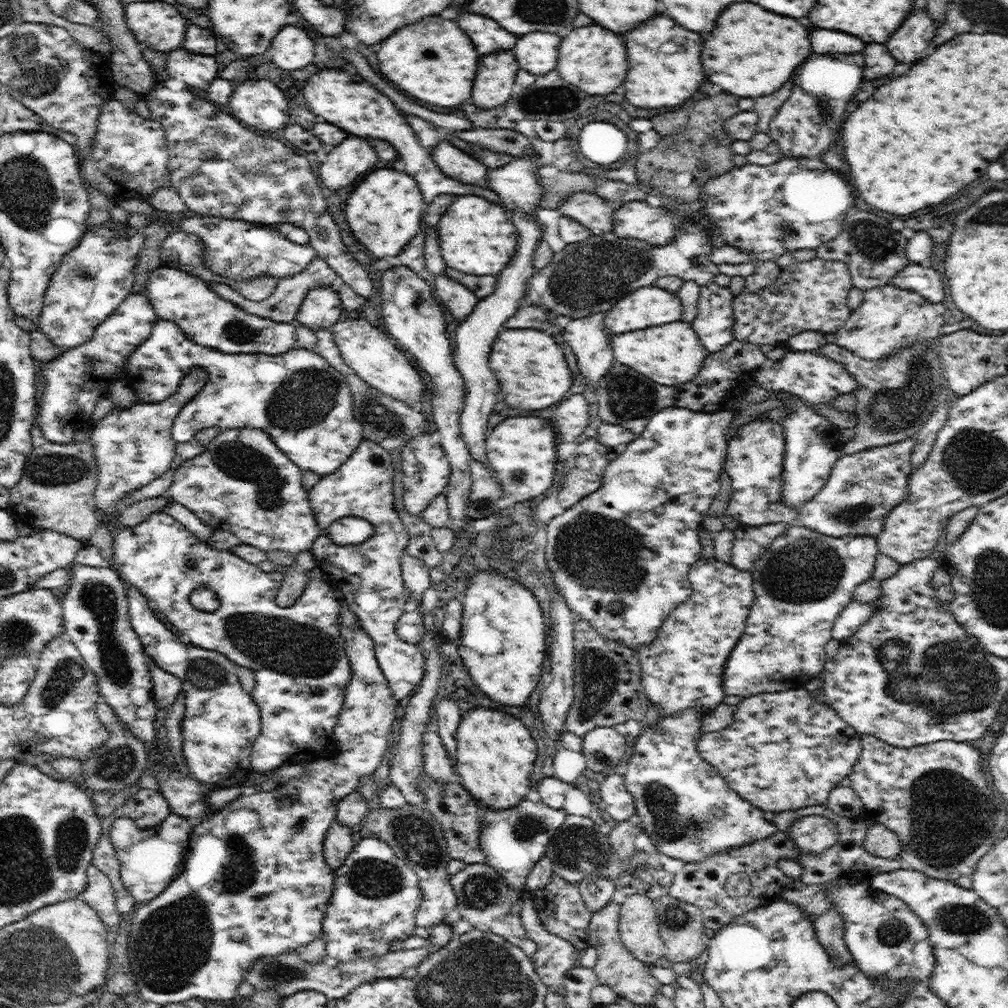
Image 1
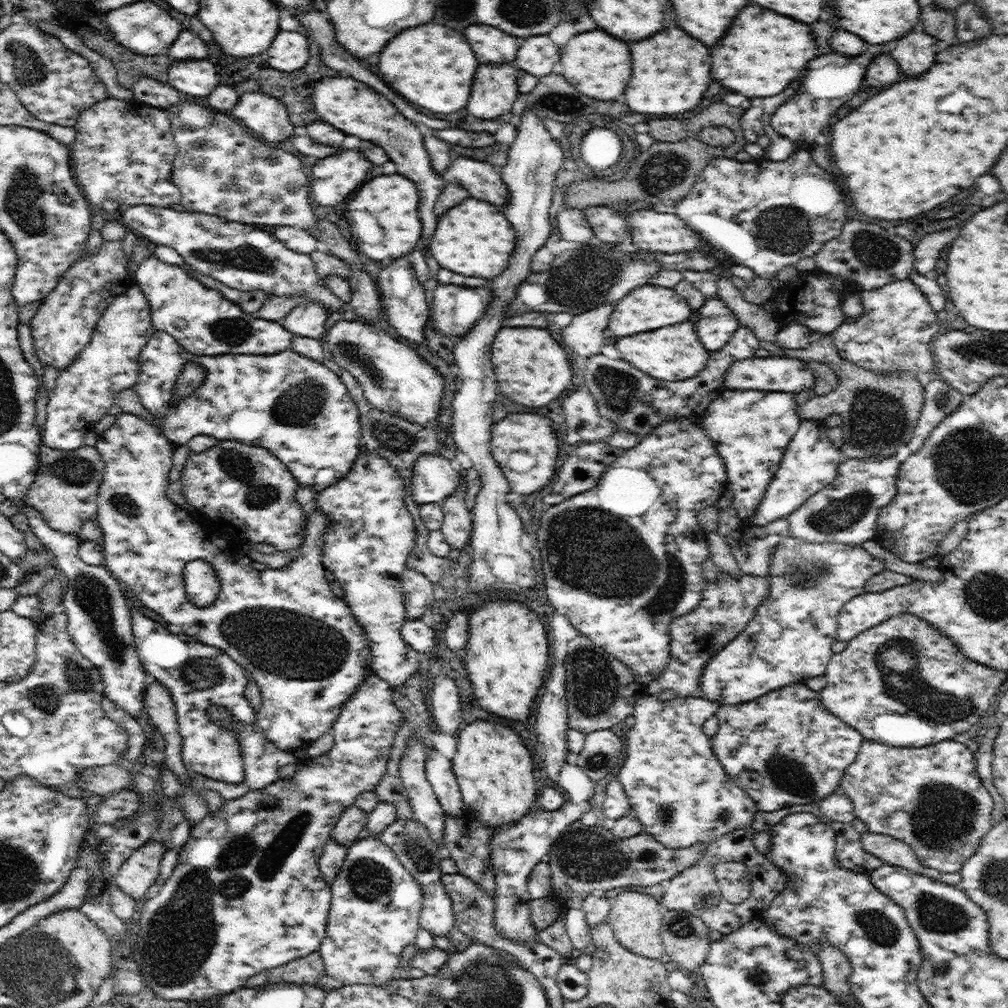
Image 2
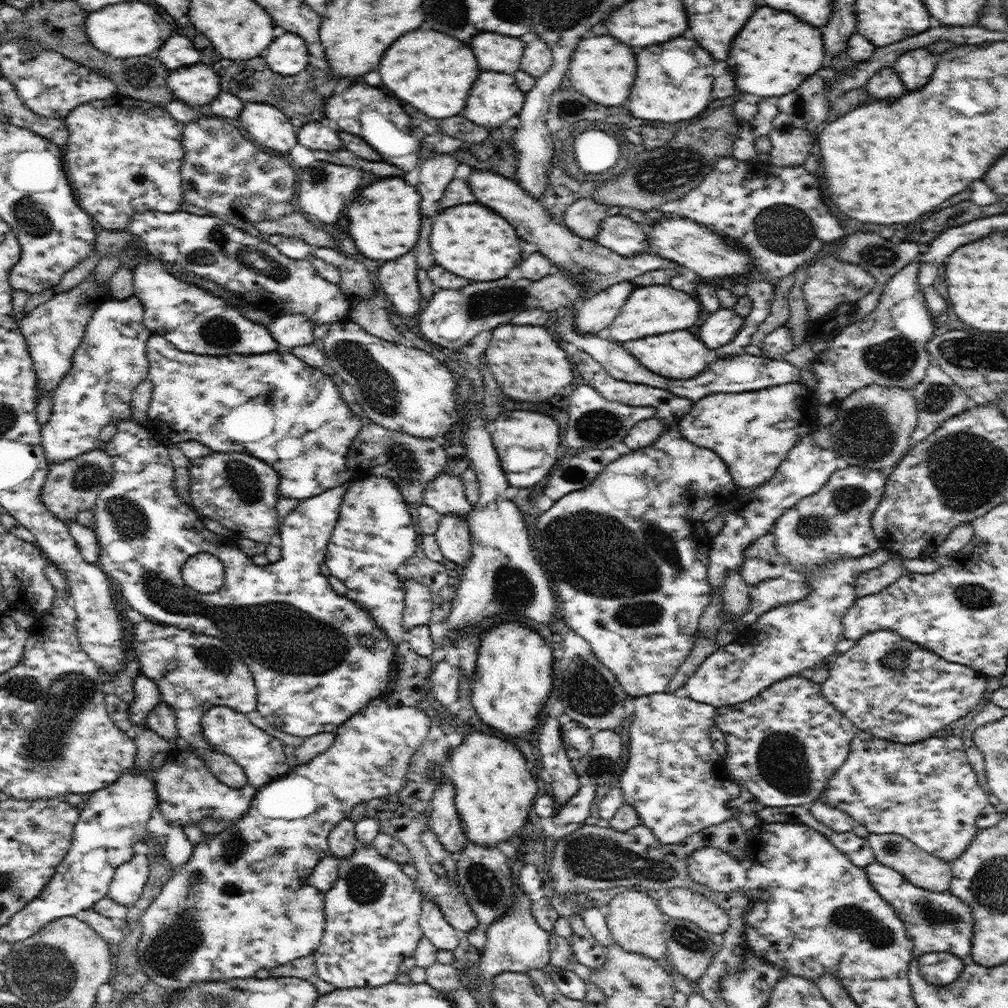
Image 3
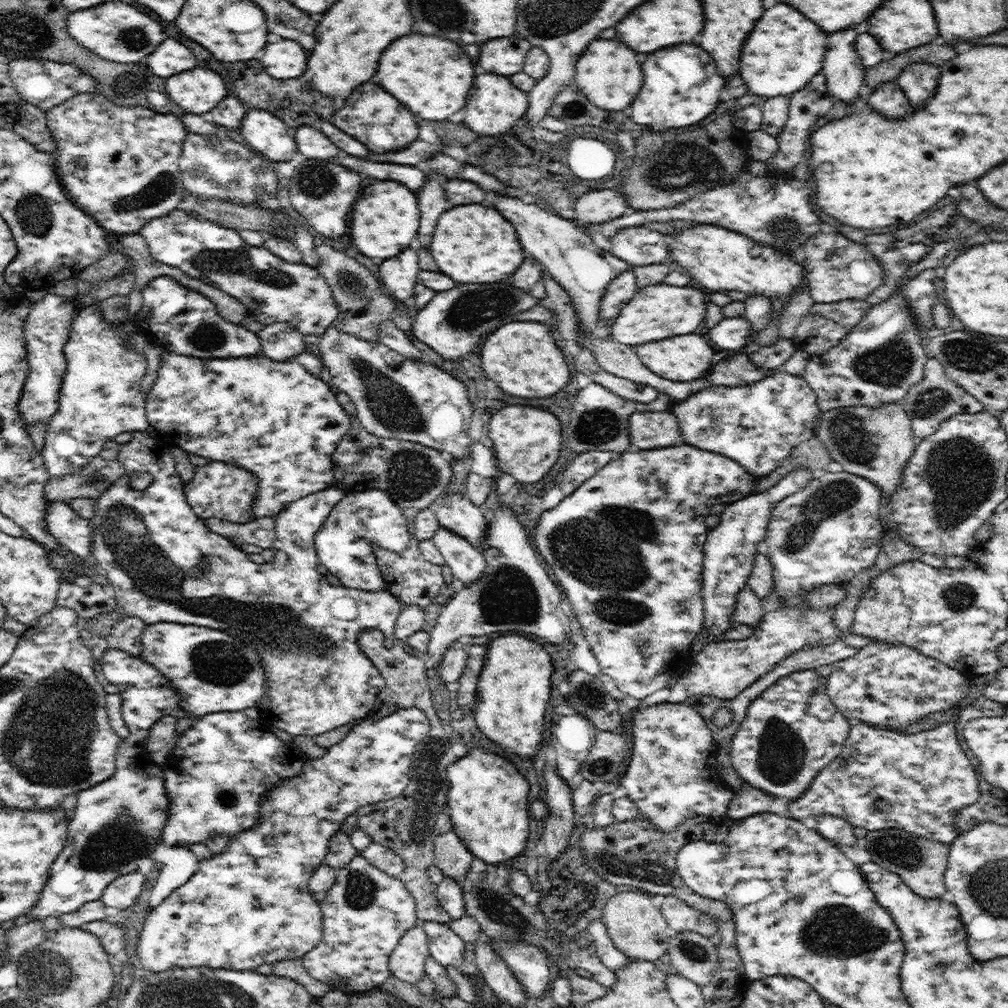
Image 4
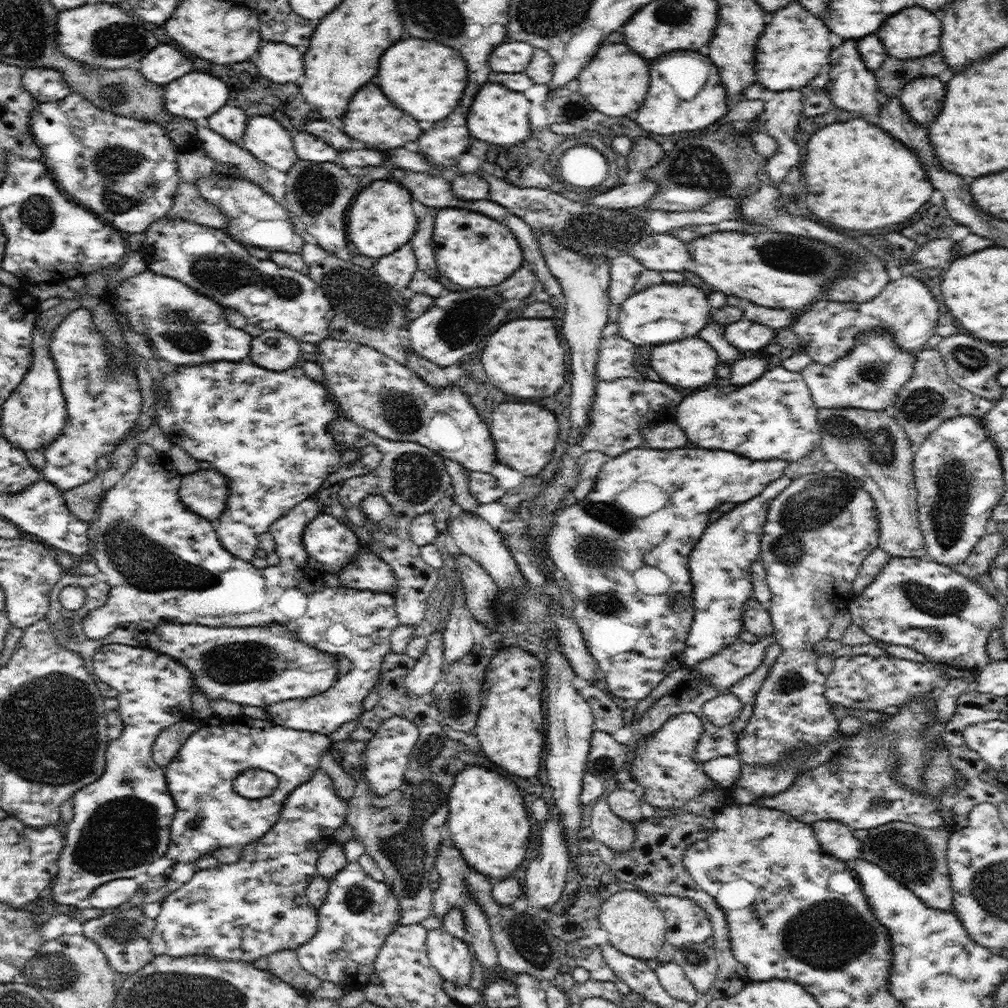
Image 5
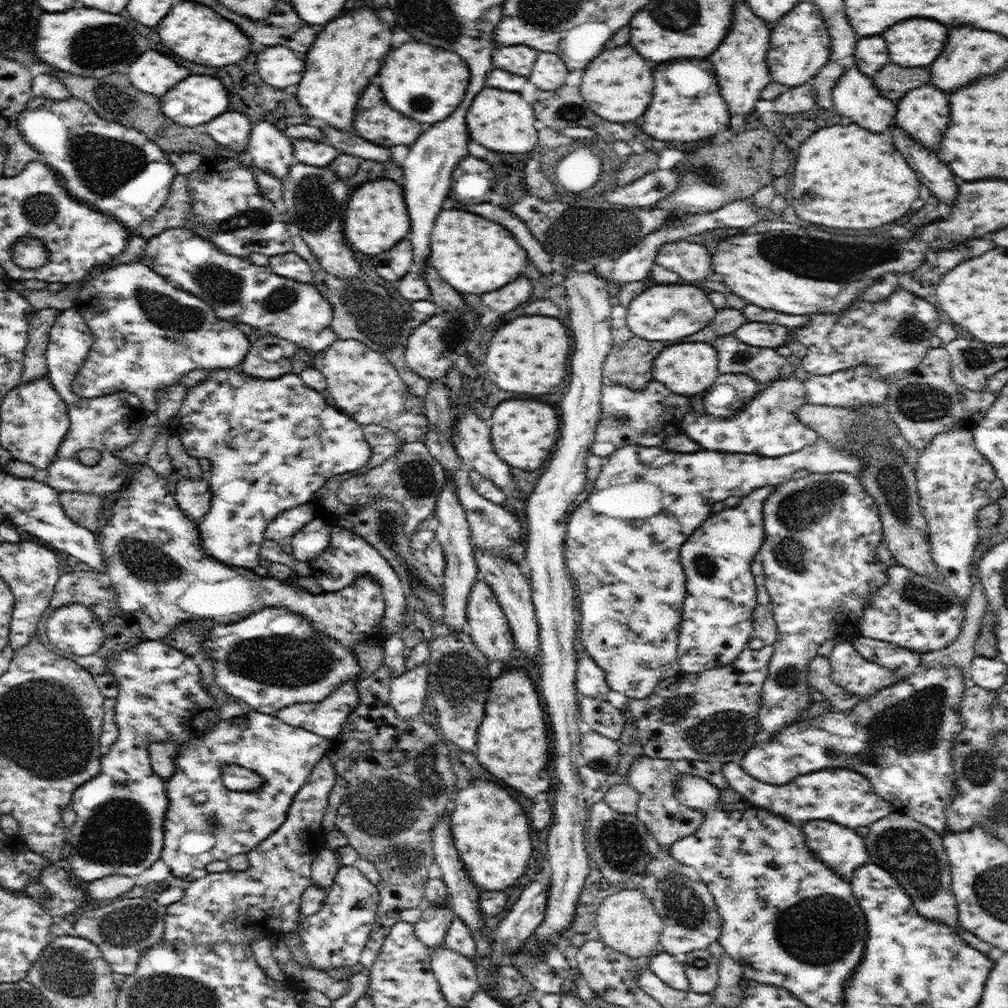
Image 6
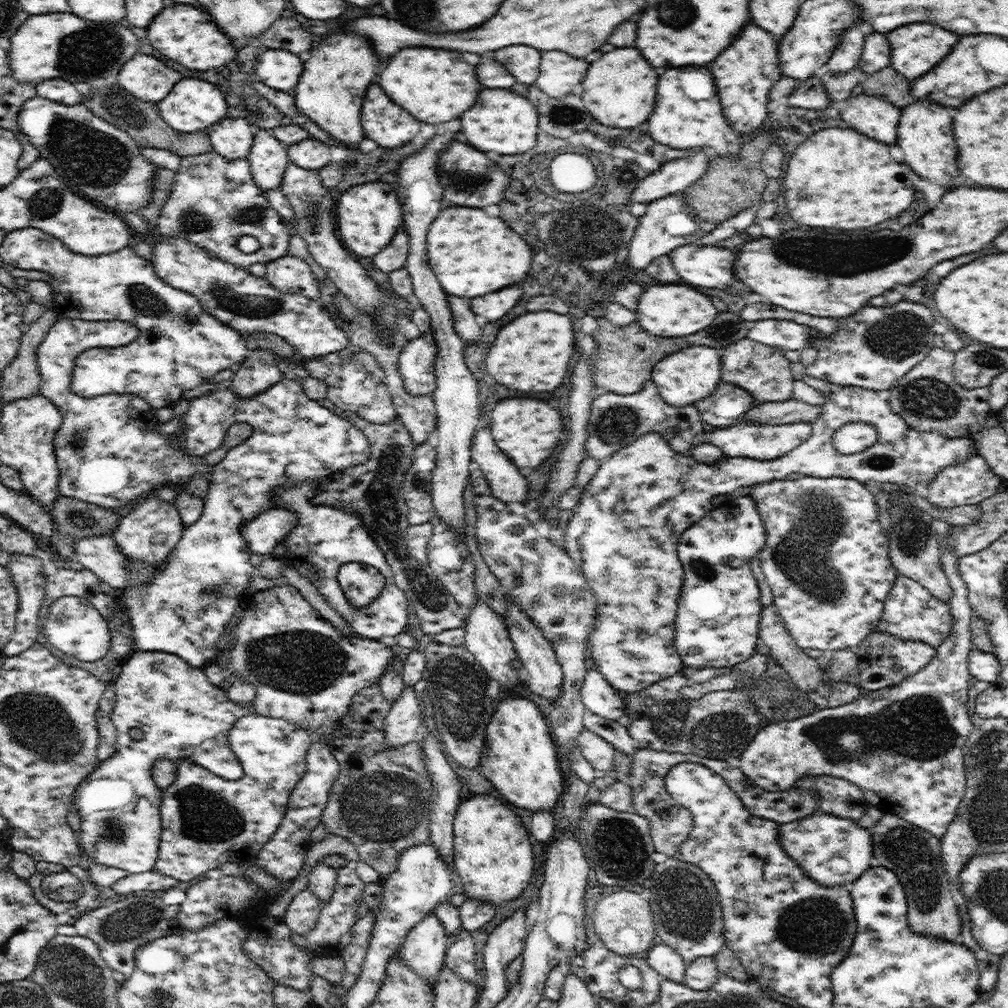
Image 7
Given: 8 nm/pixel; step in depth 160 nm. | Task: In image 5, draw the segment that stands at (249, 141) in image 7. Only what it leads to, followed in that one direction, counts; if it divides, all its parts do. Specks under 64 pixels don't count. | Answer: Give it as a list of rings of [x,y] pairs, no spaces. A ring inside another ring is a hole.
[[[227,104],[222,106],[216,114],[212,114],[208,122],[211,130],[224,136],[228,142],[236,143],[243,139],[248,119],[242,108]]]

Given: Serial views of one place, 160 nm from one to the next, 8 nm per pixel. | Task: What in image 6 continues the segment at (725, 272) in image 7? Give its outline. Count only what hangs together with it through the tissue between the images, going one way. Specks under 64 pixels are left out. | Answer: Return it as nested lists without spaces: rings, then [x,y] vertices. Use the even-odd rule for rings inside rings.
[[[686,239],[660,246],[655,264],[679,274],[688,284],[715,276],[712,272],[712,254],[704,245]]]

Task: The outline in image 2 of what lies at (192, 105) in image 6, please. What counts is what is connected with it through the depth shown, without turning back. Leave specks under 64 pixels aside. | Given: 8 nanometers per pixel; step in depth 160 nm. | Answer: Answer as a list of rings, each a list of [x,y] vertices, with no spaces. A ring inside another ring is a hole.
[[[172,60],[168,69],[168,82],[180,94],[207,97],[220,82],[218,72],[212,62],[196,60],[196,62]]]

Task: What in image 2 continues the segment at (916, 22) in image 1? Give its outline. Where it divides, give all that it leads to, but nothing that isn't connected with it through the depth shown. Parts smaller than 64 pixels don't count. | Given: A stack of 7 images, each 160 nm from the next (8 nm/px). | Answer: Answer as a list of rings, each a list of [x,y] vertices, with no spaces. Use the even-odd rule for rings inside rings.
[[[910,32],[898,40],[896,48],[892,50],[892,56],[906,76],[920,76],[936,60],[934,44],[936,44],[934,36],[926,32]]]

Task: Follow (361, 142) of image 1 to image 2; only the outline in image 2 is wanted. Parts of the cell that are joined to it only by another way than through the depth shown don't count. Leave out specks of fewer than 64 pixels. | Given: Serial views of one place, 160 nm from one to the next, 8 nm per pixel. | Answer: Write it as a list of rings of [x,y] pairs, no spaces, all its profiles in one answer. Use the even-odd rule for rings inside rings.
[[[342,150],[336,156],[315,160],[307,169],[311,196],[314,196],[314,200],[322,206],[336,206],[344,202],[350,196],[350,192],[354,192],[364,182],[370,166],[372,164],[358,150]]]

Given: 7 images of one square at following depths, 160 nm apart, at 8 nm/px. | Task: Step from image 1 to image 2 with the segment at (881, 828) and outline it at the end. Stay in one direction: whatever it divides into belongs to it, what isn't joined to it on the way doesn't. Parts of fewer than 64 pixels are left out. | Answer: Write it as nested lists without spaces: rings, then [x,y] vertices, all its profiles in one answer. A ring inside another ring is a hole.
[[[867,831],[861,834],[861,843],[867,853],[877,856],[883,863],[898,866],[910,873],[928,875],[938,881],[962,889],[960,872],[946,874],[928,870],[924,864],[920,863],[920,859],[912,847],[904,841],[890,835]]]

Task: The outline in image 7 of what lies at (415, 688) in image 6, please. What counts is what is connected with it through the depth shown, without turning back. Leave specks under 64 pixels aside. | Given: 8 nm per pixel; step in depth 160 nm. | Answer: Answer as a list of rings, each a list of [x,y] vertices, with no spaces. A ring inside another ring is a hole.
[[[405,686],[384,718],[384,738],[388,746],[399,747],[415,740],[416,730],[421,726],[420,712],[414,687]]]

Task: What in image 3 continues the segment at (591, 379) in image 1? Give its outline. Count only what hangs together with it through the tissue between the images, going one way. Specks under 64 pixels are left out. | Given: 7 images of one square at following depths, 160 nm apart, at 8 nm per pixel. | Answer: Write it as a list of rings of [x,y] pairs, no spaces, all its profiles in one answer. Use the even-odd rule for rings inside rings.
[[[628,280],[613,284],[584,300],[582,308],[576,311],[574,317],[577,332],[596,334],[610,326],[634,288],[633,281]]]

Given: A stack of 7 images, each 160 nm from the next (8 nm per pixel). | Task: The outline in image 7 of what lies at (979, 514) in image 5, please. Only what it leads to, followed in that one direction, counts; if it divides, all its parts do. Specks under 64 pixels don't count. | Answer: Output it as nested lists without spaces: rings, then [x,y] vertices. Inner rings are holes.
[[[976,452],[970,454],[963,463],[954,463],[939,470],[935,479],[929,484],[927,499],[937,508],[976,505],[996,494],[1000,484],[1002,478],[996,476],[986,459]],[[944,545],[942,550],[943,556],[941,556],[941,565],[944,574],[949,578],[950,587],[952,587],[952,598],[948,600],[952,616],[952,629],[950,634],[946,637],[946,640],[941,642],[940,646],[937,646],[936,655],[932,660],[930,660],[930,664],[926,664],[926,666],[918,672],[907,676],[906,680],[900,682],[900,684],[897,684],[896,686],[887,686],[886,688],[878,690],[863,689],[860,696],[858,696],[854,702],[849,702],[848,704],[837,706],[836,708],[827,707],[820,711],[816,711],[815,713],[802,716],[802,718],[796,718],[796,720],[790,720],[789,722],[788,720],[784,720],[783,722],[770,724],[769,726],[766,726],[766,728],[761,728],[761,730],[759,730],[755,735],[754,740],[748,745],[748,748],[741,754],[740,770],[748,779],[753,780],[756,786],[767,791],[782,791],[792,789],[800,779],[805,779],[806,777],[828,776],[843,778],[844,780],[850,781],[852,784],[858,786],[859,789],[862,789],[867,802],[871,806],[880,808],[884,815],[895,814],[896,816],[903,818],[905,821],[919,826],[921,829],[928,830],[928,832],[931,832],[939,839],[944,836],[948,825],[952,820],[954,820],[954,818],[956,818],[959,804],[965,795],[967,787],[963,763],[963,746],[966,739],[972,733],[972,729],[974,729],[967,709],[967,700],[970,687],[973,683],[973,678],[970,674],[968,664],[969,655],[975,648],[970,632],[971,621],[973,620],[975,613],[970,607],[970,602],[968,602],[968,588],[966,588],[960,571],[957,569],[960,556],[958,556],[957,552],[948,545]]]

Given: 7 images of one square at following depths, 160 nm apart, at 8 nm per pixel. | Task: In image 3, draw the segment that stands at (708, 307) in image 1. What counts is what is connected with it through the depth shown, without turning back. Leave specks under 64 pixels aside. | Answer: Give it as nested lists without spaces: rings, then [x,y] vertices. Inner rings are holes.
[[[719,308],[700,326],[700,338],[710,350],[719,349],[736,338],[743,324],[743,316],[734,309]]]

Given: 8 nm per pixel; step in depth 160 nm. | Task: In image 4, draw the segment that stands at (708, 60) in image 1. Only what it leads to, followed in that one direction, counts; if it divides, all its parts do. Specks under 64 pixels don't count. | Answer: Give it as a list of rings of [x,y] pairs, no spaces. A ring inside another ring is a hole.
[[[776,4],[764,10],[760,22],[756,22],[748,42],[740,56],[740,76],[748,84],[752,94],[758,96],[788,96],[802,90],[822,68],[828,34],[812,20],[802,16],[788,4]]]

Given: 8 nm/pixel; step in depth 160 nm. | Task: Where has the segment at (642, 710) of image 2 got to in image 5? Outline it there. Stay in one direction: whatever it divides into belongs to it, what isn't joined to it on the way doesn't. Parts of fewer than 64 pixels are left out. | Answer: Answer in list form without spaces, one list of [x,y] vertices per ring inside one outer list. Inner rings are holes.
[[[680,713],[670,718],[654,736],[639,742],[630,773],[642,786],[643,798],[648,804],[661,810],[677,810],[689,800],[702,796],[707,788],[719,786],[704,772],[703,763],[695,759],[695,746],[703,733],[700,718],[692,713]]]

